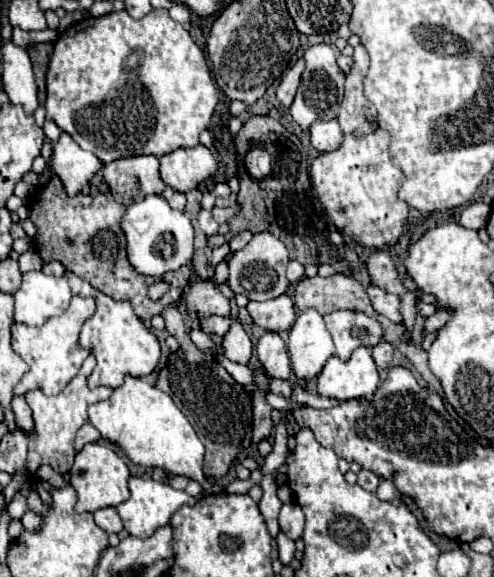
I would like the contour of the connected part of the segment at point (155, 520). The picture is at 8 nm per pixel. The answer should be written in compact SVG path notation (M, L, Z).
M131 476L128 487L130 487L130 499L120 503L116 509L118 509L118 515L124 523L124 529L134 537L154 535L156 529L168 525L168 521L176 509L180 509L182 505L194 505L196 503L196 499L190 497L186 491L172 489L170 485L162 481L155 481L150 476Z

